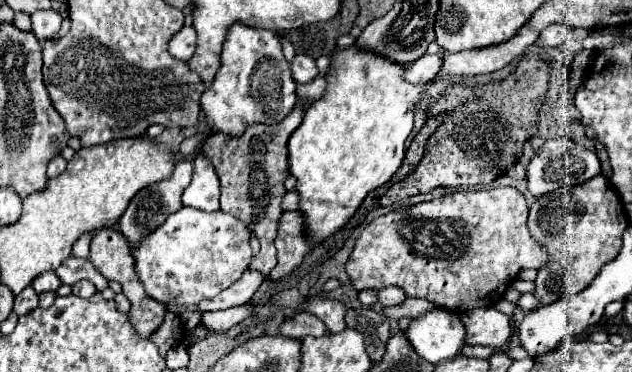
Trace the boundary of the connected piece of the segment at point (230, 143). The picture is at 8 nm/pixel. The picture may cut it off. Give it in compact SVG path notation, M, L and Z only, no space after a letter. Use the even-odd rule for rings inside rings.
M295 105L291 115L287 115L285 121L281 121L275 127L269 125L251 125L243 137L223 137L211 135L203 147L201 153L209 157L215 165L215 171L221 181L221 210L239 217L247 229L251 229L253 235L261 241L261 251L253 257L249 269L259 271L263 277L271 273L271 269L277 265L275 259L275 233L281 217L281 199L285 195L283 181L289 175L287 165L287 141L291 133L301 125L303 121L303 109L301 105Z

